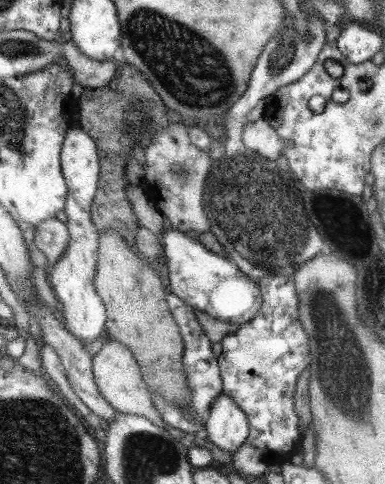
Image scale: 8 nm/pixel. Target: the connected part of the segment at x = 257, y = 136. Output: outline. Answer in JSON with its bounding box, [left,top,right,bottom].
[242,118,286,161]

